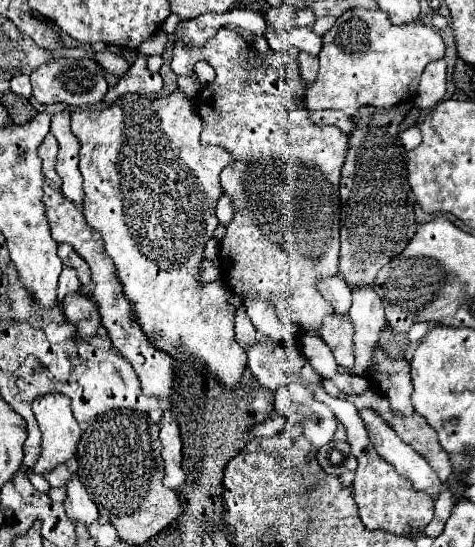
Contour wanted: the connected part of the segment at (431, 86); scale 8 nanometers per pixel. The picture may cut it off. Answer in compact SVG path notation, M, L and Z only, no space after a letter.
M437 59L431 61L423 75L421 75L421 83L419 83L419 91L415 95L415 105L421 109L429 109L433 105L437 105L443 95L445 95L445 61Z

